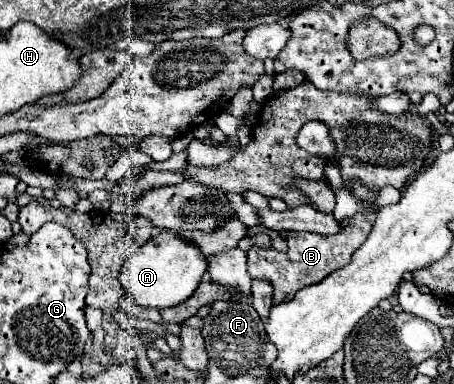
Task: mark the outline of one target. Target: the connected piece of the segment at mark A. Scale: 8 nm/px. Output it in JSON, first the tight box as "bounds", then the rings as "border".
{"bounds":[119,230,207,310],"border":[[[163,230],[123,264],[119,280],[123,290],[137,306],[163,310],[187,300],[199,286],[205,272],[207,272],[205,256],[191,242],[179,240],[173,232]]]}

